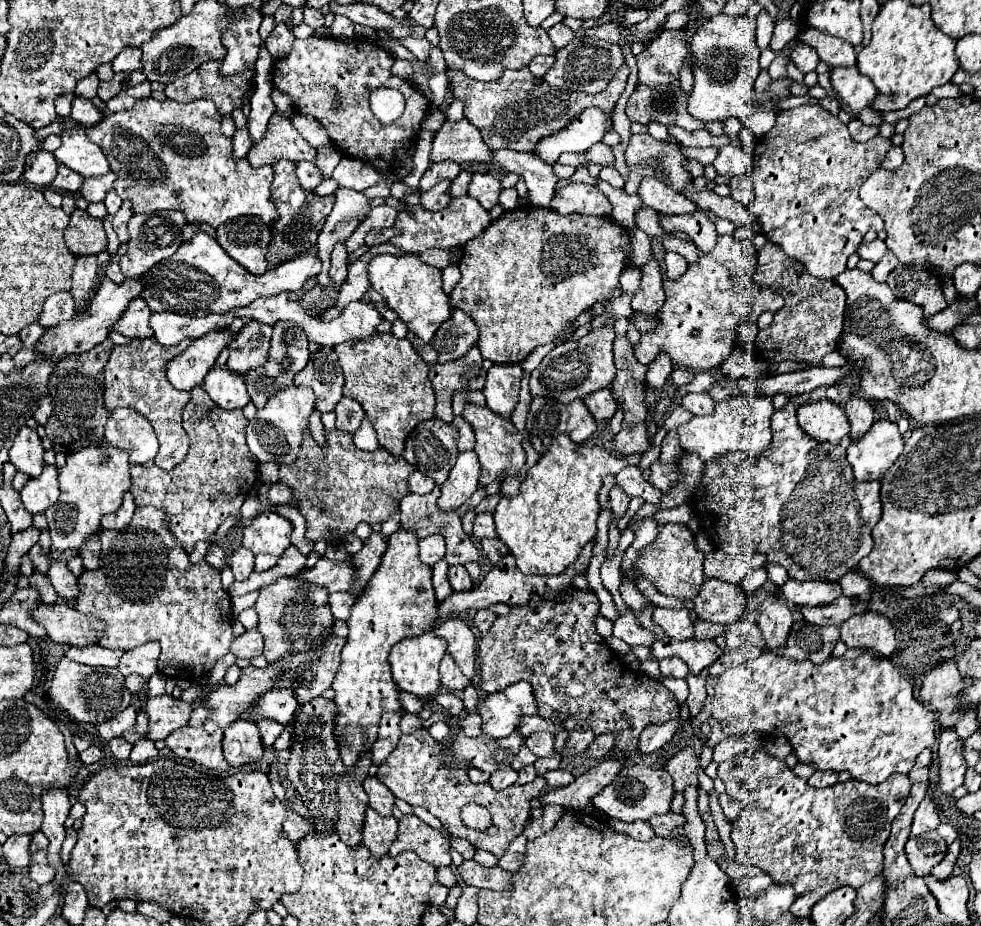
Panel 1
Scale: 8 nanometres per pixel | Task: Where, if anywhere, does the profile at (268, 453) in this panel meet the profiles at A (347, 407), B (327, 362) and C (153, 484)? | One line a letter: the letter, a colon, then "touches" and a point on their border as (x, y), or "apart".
A: apart
B: touches (310, 388)
C: touches (247, 445)

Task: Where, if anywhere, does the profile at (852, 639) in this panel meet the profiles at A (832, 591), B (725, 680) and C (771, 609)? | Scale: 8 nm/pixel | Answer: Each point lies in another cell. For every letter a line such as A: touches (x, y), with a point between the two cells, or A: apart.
A: apart
B: touches (880, 654)
C: apart

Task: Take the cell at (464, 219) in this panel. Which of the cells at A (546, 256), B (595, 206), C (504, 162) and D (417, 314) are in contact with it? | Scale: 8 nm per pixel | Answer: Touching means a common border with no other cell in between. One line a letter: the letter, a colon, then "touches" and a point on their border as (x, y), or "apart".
A: touches (476, 235)
B: apart
C: apart
D: touches (412, 253)

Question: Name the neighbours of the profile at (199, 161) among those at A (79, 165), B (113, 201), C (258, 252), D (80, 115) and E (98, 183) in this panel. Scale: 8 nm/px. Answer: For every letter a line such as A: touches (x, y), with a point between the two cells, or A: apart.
A: touches (98, 146)
B: touches (117, 193)
C: touches (244, 215)
D: touches (96, 123)
E: touches (115, 177)

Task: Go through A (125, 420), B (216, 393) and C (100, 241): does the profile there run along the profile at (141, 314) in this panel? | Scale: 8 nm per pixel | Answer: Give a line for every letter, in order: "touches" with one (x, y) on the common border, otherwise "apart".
A: apart
B: apart
C: apart

